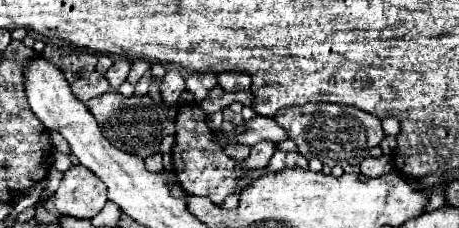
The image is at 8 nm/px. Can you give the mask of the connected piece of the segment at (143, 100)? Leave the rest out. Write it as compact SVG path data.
M107 92L101 96L95 96L87 102L87 108L91 110L91 114L95 116L95 120L99 122L99 128L103 132L103 136L117 148L121 148L123 152L147 158L153 154L159 154L161 150L161 140L167 134L175 132L175 126L171 120L167 120L163 116L163 110L155 104L155 100L151 96L131 96L125 98L119 92Z

